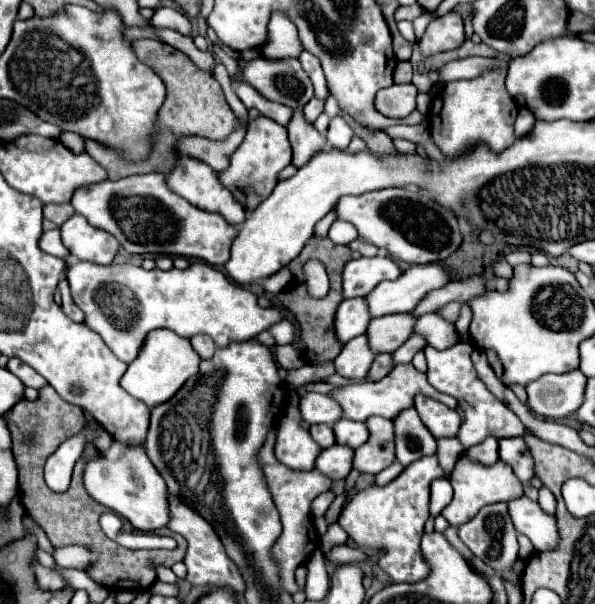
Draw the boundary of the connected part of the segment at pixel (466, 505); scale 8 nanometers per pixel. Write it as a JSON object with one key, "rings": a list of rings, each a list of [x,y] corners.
{"rings":[[[461,457],[449,477],[451,485],[453,485],[453,501],[443,509],[445,519],[451,525],[463,525],[465,521],[473,519],[475,513],[479,513],[481,507],[491,505],[491,503],[499,503],[499,501],[511,501],[523,495],[523,485],[519,483],[519,479],[515,479],[515,473],[511,471],[511,467],[507,463],[503,463],[501,459],[489,467],[479,465],[475,461],[469,461],[467,457]]]}

